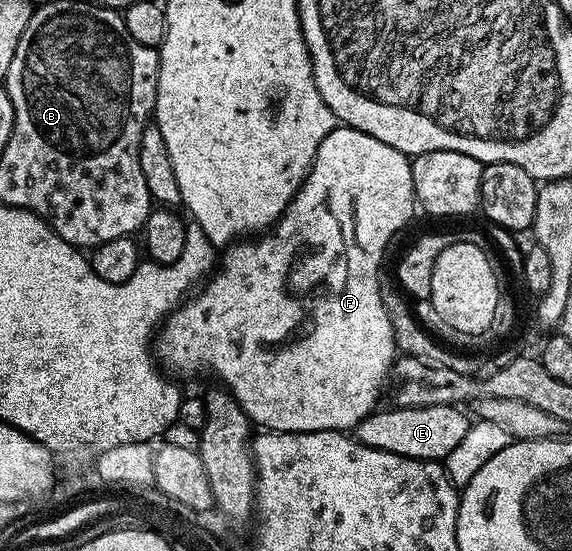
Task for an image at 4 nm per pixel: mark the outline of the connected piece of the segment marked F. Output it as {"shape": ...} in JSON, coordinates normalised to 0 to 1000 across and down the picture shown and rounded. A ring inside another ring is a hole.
{"shape":[[[584,229],[579,243],[558,258],[558,272],[540,314],[484,405],[448,432],[399,445],[385,466],[383,485],[357,510],[358,525],[346,537],[332,535],[288,575],[271,612],[271,652],[276,662],[309,686],[337,682],[343,675],[374,675],[388,690],[385,695],[407,713],[437,764],[444,771],[456,770],[449,773],[474,784],[593,784],[622,779],[624,770],[635,766],[635,759],[649,753],[668,731],[666,710],[671,704],[675,710],[687,657],[696,644],[694,623],[684,599],[684,577],[666,539],[670,508],[659,499],[666,494],[673,448],[685,439],[687,426],[720,396],[722,377],[726,379],[726,358],[717,285],[691,272],[691,265],[677,265],[677,258],[663,258],[663,250],[649,250],[649,243],[635,243],[635,236]]]}

